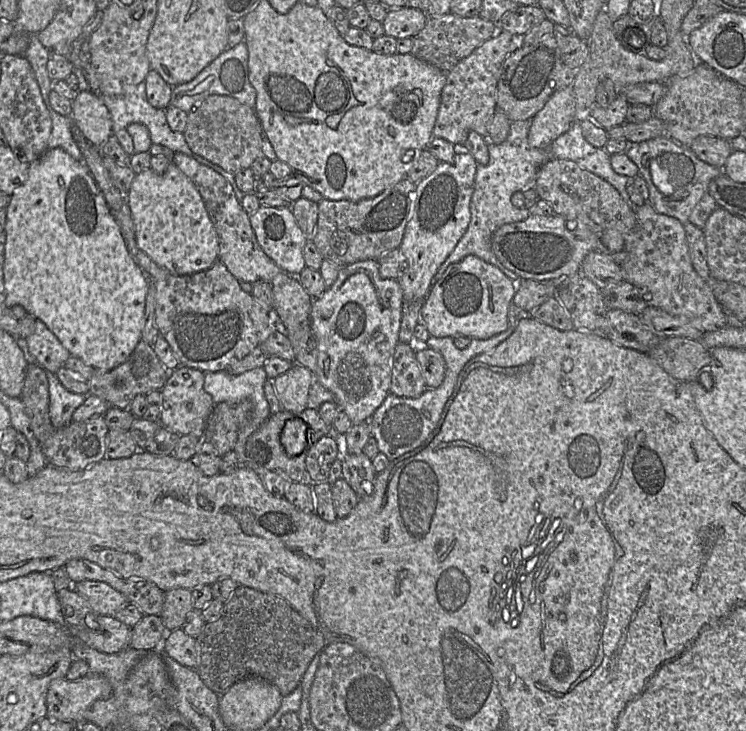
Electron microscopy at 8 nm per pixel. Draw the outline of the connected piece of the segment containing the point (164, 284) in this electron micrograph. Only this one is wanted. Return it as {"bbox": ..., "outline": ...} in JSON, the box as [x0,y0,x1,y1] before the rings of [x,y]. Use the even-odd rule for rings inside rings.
{"bbox":[154,260,277,372],"outline":[[[217,260],[207,270],[184,276],[174,275],[160,268],[154,284],[156,287],[156,325],[159,334],[166,339],[179,360],[180,366],[195,368],[202,372],[226,371],[259,346],[277,326],[274,313],[263,309],[252,294],[242,290],[238,279],[221,261]]]}

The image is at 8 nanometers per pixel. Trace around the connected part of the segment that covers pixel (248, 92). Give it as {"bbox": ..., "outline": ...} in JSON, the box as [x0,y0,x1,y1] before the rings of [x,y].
{"bbox":[170,41,256,113],"outline":[[[244,41],[233,48],[227,48],[208,64],[193,80],[172,88],[170,105],[189,113],[196,104],[209,95],[224,95],[237,99],[240,103],[254,109],[256,91],[248,77],[248,49]]]}

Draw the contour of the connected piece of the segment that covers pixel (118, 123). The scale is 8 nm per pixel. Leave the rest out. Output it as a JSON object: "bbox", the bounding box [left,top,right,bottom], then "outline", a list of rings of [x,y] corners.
{"bbox":[100,80,193,158],"outline":[[[145,80],[136,85],[132,93],[100,97],[111,114],[113,132],[126,129],[132,123],[140,123],[148,128],[153,144],[166,146],[173,152],[181,152],[193,158],[193,151],[184,134],[169,127],[165,109],[155,108],[147,101]]]}

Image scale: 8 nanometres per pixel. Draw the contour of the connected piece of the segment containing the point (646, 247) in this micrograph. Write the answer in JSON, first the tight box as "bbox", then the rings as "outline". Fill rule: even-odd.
{"bbox":[610,203,727,332],"outline":[[[648,203],[635,209],[636,226],[626,236],[625,249],[610,256],[619,266],[623,281],[649,295],[649,306],[673,316],[687,318],[704,332],[723,329],[727,317],[706,280],[692,266],[684,225],[673,217],[657,213]]]}

